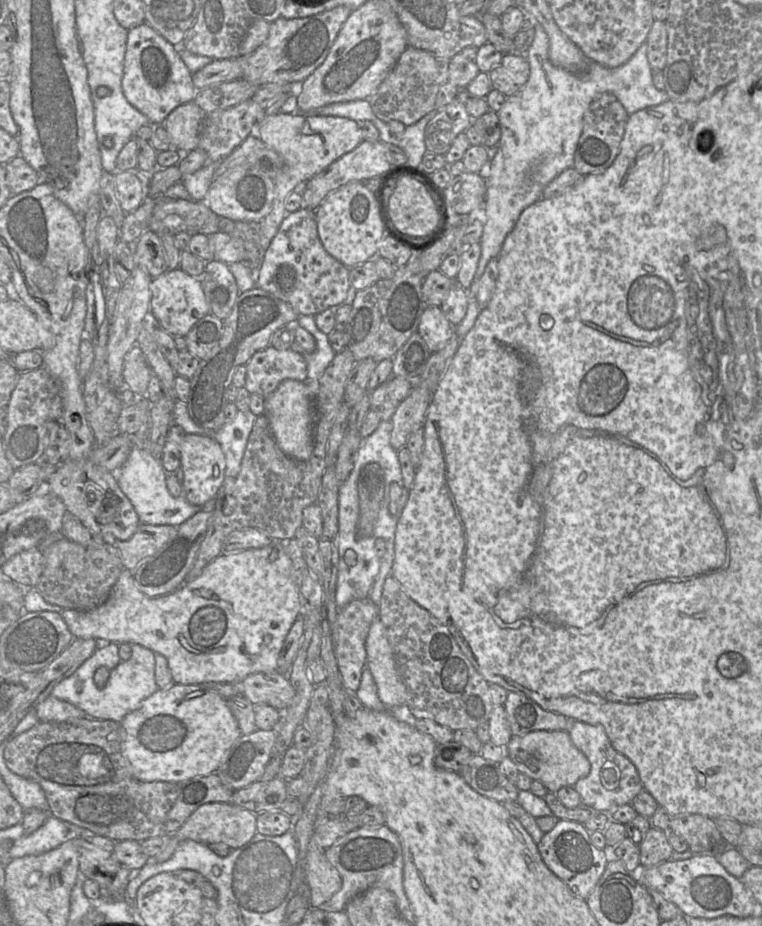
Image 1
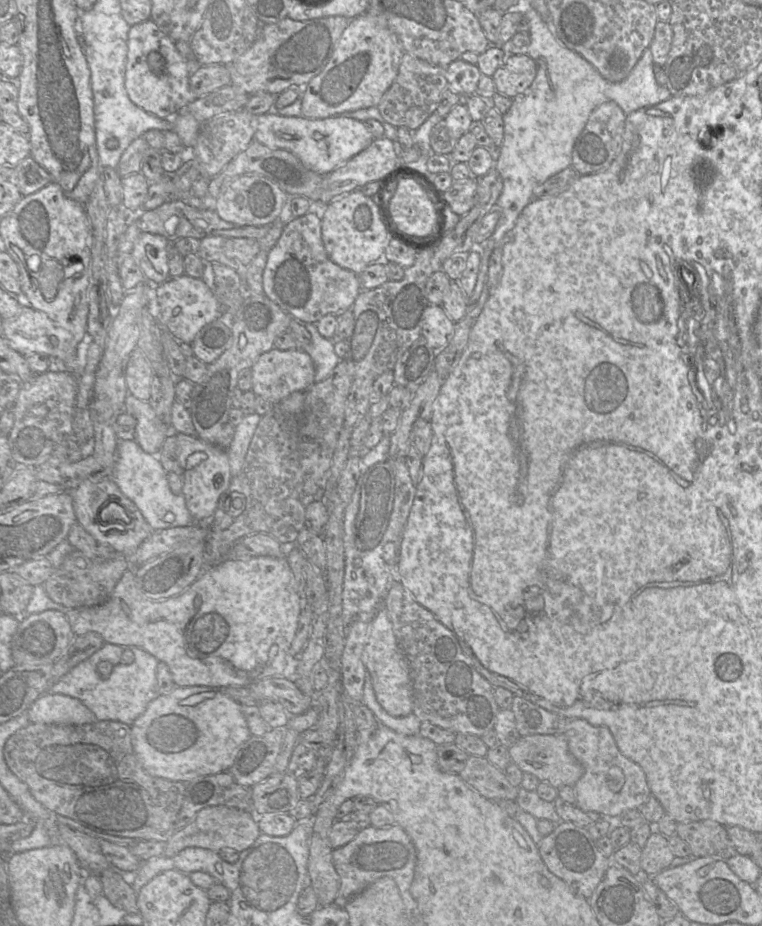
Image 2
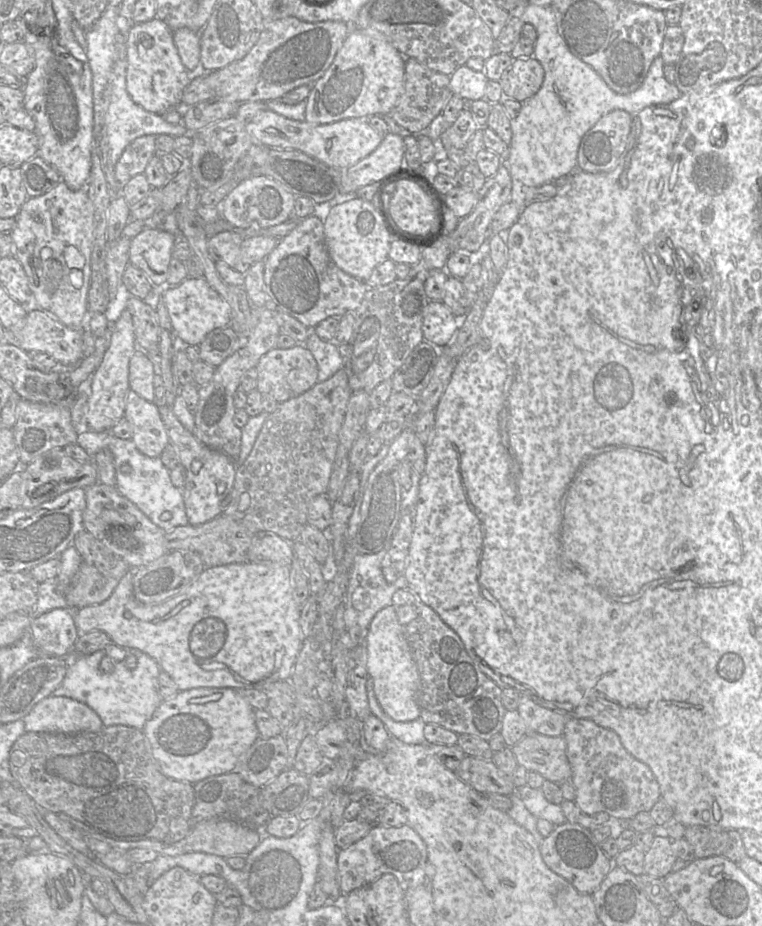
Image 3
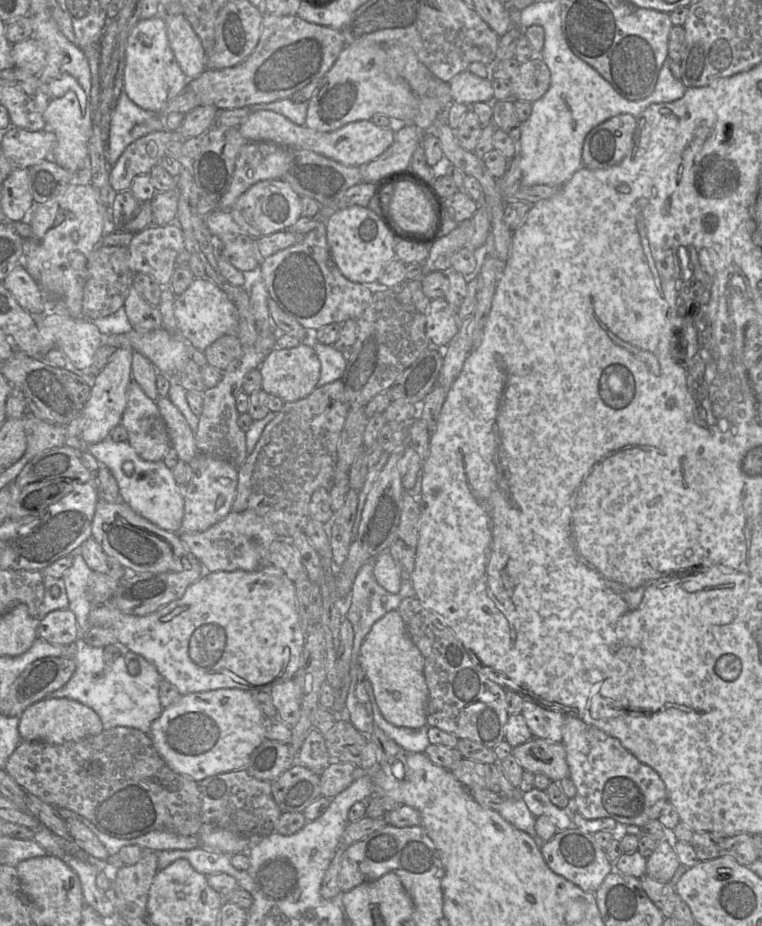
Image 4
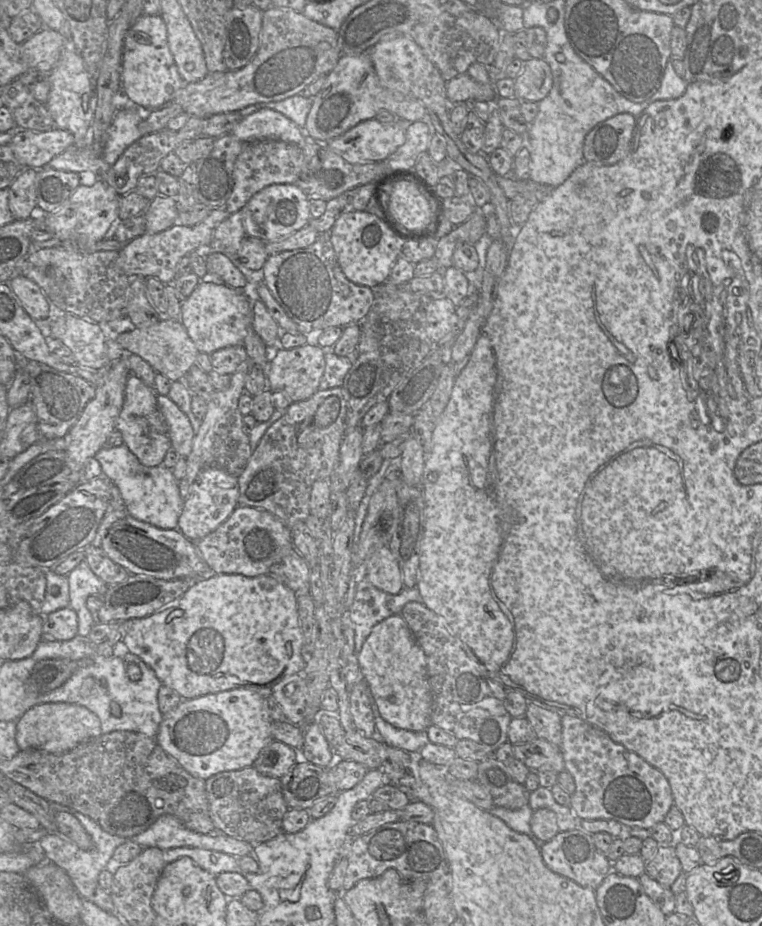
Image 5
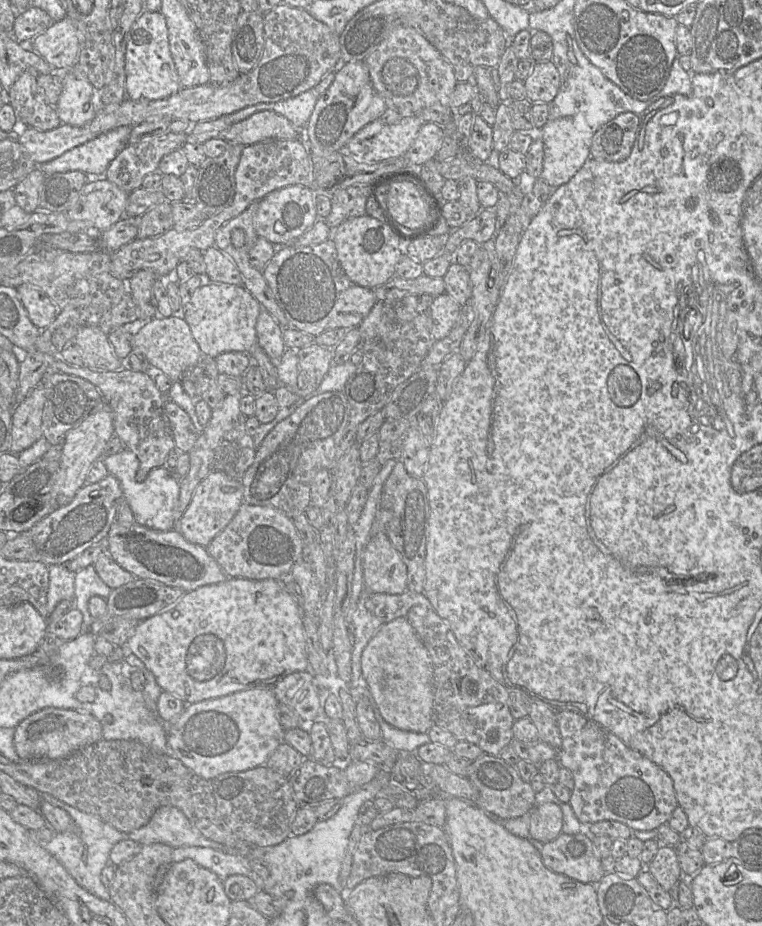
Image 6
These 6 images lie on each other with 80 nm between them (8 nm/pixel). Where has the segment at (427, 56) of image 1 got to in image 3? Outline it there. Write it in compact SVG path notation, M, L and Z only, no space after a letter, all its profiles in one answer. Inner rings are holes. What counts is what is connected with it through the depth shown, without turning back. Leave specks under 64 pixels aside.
M405 57L404 92L389 116L409 133L420 134L442 113L452 95L450 76L433 71L413 58Z

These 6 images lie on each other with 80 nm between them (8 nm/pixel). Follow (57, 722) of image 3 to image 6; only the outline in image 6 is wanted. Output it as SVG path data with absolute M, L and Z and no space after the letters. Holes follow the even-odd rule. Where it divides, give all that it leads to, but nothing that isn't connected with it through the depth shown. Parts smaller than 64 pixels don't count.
M46 707L16 726L13 743L20 760L60 759L101 739L102 726L93 715L73 709Z

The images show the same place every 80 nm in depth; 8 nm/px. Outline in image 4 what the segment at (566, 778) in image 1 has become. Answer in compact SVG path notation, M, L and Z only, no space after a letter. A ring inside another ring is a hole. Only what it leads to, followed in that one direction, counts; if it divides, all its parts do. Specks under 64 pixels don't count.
M532 736L527 742L512 749L519 764L532 773L541 772L551 781L559 782L569 777L565 747L561 742L551 742Z

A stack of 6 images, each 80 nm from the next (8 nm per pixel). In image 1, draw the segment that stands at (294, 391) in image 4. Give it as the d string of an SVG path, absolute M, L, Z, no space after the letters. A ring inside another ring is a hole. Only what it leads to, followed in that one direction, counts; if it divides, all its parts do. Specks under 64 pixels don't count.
M269 345L254 353L245 366L244 388L263 398L268 397L286 379L308 380L305 358L290 349L277 350Z

